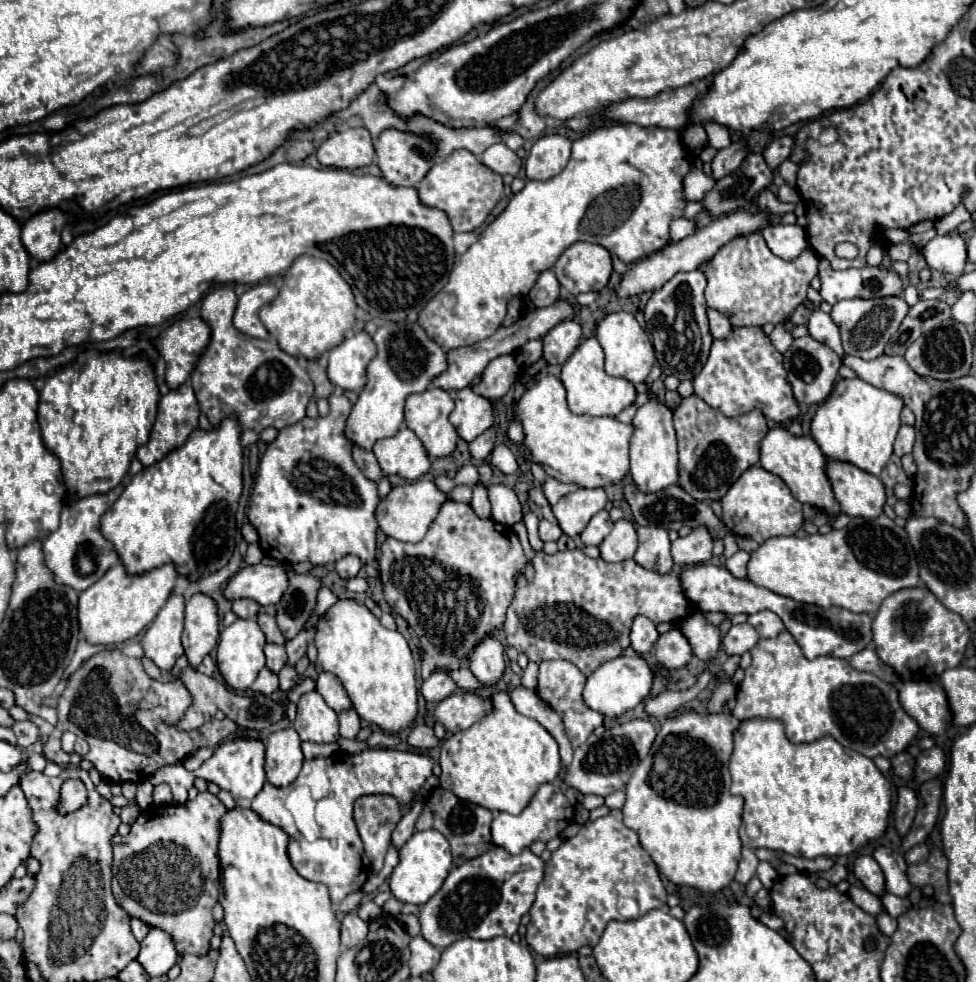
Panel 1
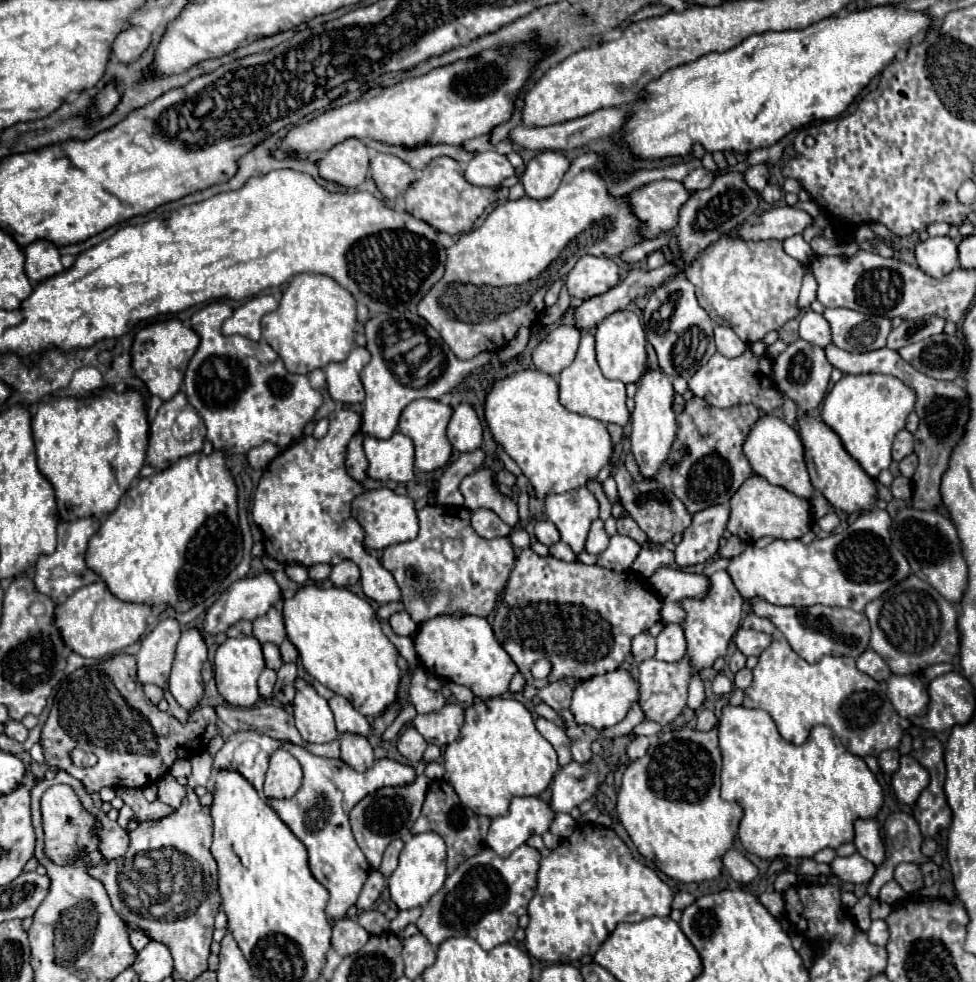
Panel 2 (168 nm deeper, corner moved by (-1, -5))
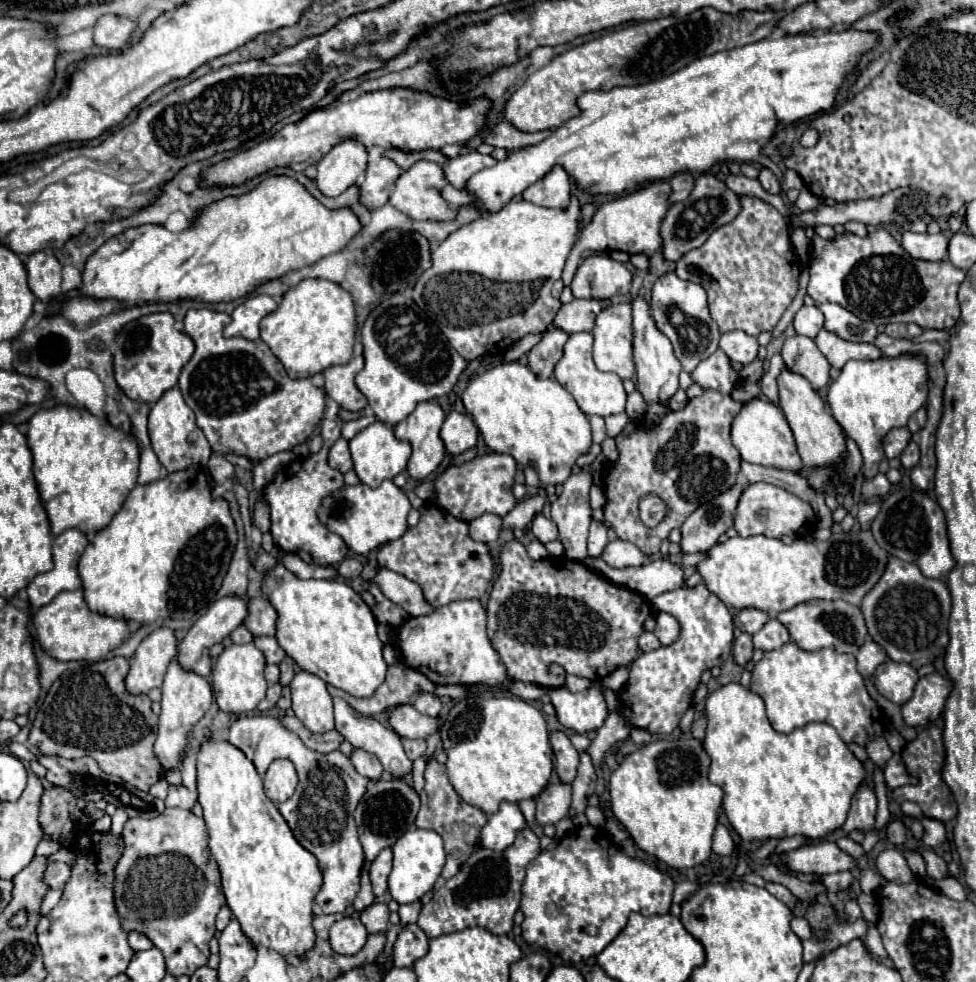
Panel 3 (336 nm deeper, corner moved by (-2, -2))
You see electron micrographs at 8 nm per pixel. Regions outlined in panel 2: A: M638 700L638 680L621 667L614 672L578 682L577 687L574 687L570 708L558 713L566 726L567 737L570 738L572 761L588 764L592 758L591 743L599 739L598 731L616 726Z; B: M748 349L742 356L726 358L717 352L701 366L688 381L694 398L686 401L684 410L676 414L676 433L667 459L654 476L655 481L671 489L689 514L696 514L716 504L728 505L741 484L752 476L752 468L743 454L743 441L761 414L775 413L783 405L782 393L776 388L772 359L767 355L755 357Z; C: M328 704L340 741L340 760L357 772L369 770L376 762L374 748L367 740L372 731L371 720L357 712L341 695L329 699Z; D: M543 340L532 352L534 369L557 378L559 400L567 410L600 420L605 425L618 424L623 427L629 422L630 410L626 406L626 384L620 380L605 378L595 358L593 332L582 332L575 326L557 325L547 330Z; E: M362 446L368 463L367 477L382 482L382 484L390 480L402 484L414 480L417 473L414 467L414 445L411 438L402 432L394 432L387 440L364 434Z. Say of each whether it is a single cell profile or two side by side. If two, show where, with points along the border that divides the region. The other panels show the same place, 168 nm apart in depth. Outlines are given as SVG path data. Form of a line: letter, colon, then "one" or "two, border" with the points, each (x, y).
A: two, border (569, 709), (571, 717), (577, 723), (591, 725), (597, 731)
B: two, border (694, 397), (702, 397), (717, 407), (752, 403), (761, 413)
C: two, border (338, 735), (349, 732), (363, 735), (366, 738)
D: two, border (583, 332), (574, 357), (557, 377)
E: one

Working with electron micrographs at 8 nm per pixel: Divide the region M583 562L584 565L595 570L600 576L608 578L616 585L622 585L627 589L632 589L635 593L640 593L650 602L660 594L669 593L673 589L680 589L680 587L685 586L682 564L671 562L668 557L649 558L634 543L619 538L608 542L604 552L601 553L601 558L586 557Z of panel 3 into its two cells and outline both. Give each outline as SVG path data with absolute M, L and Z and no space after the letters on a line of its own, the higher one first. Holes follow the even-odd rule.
M618 538L608 542L604 552L601 553L601 559L614 569L625 569L625 567L643 565L649 557L646 556L645 552L640 551L634 543Z
M586 557L583 562L600 576L608 578L616 585L640 593L650 602L660 594L685 586L682 564L671 562L668 557L652 557L643 565L625 569L614 569L606 565L601 558Z

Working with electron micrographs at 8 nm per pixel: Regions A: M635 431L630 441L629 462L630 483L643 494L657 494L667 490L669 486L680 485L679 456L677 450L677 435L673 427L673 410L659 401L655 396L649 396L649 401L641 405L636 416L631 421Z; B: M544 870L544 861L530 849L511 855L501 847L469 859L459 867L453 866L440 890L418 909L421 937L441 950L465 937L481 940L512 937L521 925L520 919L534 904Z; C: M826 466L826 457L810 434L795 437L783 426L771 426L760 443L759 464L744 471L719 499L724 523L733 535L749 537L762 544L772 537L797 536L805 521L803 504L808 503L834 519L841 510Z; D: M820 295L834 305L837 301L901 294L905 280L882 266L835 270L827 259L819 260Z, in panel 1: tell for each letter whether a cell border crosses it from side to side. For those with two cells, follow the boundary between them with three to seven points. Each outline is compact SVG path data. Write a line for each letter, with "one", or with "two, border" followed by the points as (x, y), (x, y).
A: one
B: one
C: two, border (758, 464), (773, 472), (785, 484), (791, 494), (803, 503)
D: one

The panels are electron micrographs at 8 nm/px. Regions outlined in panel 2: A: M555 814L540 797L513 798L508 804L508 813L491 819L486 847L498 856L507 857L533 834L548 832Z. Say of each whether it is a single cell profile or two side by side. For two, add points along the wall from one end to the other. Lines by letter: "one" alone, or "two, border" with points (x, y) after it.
A: one

